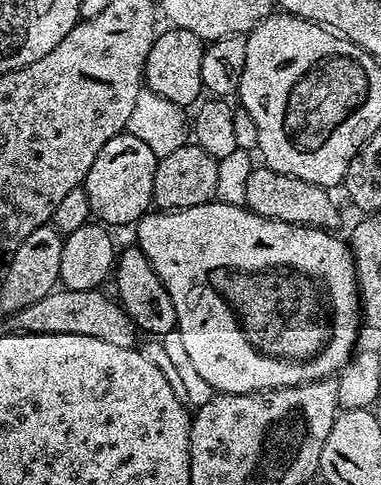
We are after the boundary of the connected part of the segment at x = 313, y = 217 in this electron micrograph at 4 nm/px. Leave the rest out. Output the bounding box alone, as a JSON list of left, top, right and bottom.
[244,167,337,229]

